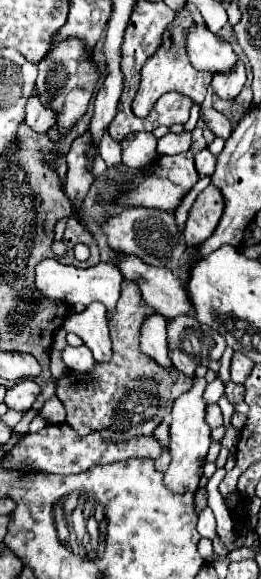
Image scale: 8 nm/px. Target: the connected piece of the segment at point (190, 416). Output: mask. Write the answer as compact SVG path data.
M194 378L194 386L182 394L174 406L172 406L172 422L170 422L170 464L164 472L164 484L168 490L172 490L174 494L184 494L184 492L196 492L198 482L202 478L202 464L206 460L208 454L208 446L210 446L210 426L206 424L204 416L206 416L206 402L202 398L206 388L206 380L204 378Z

